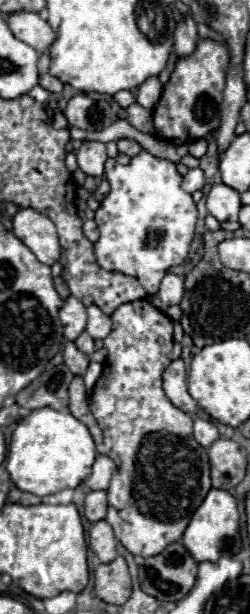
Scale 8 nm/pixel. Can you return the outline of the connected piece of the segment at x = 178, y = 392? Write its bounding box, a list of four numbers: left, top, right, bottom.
[163,360,197,414]

